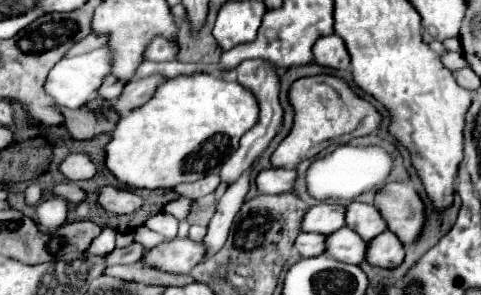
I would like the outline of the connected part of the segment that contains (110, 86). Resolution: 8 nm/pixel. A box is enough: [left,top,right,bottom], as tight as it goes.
[100,76,126,102]

